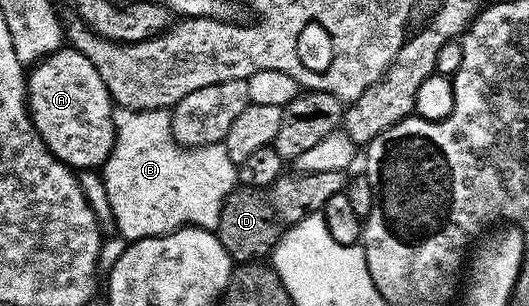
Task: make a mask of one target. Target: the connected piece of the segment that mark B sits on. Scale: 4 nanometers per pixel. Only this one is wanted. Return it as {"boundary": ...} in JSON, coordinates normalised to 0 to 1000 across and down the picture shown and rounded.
{"boundary":[[[219,353],[214,395],[217,467],[191,569],[223,765],[242,791],[259,791],[285,771],[319,768],[350,739],[408,752],[422,657],[450,608],[448,542],[431,510],[425,474],[420,464],[365,484],[338,474],[325,428],[325,366],[318,353],[270,366]]]}

